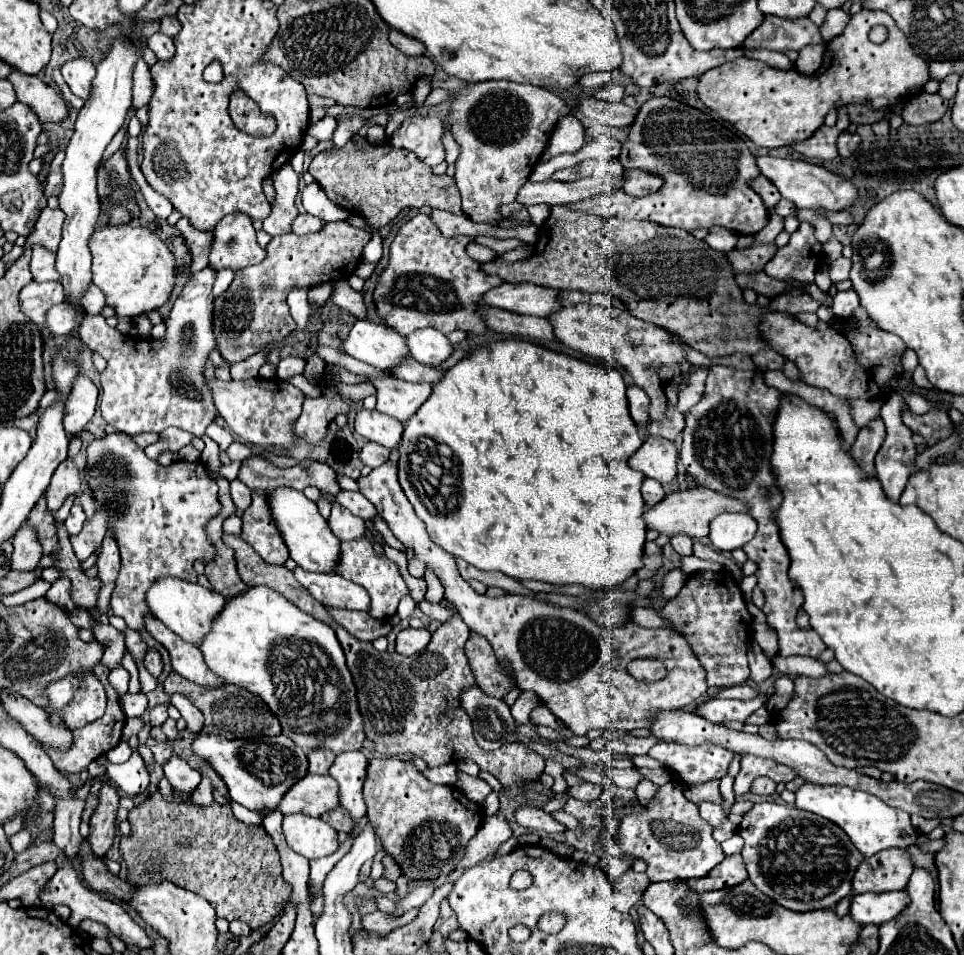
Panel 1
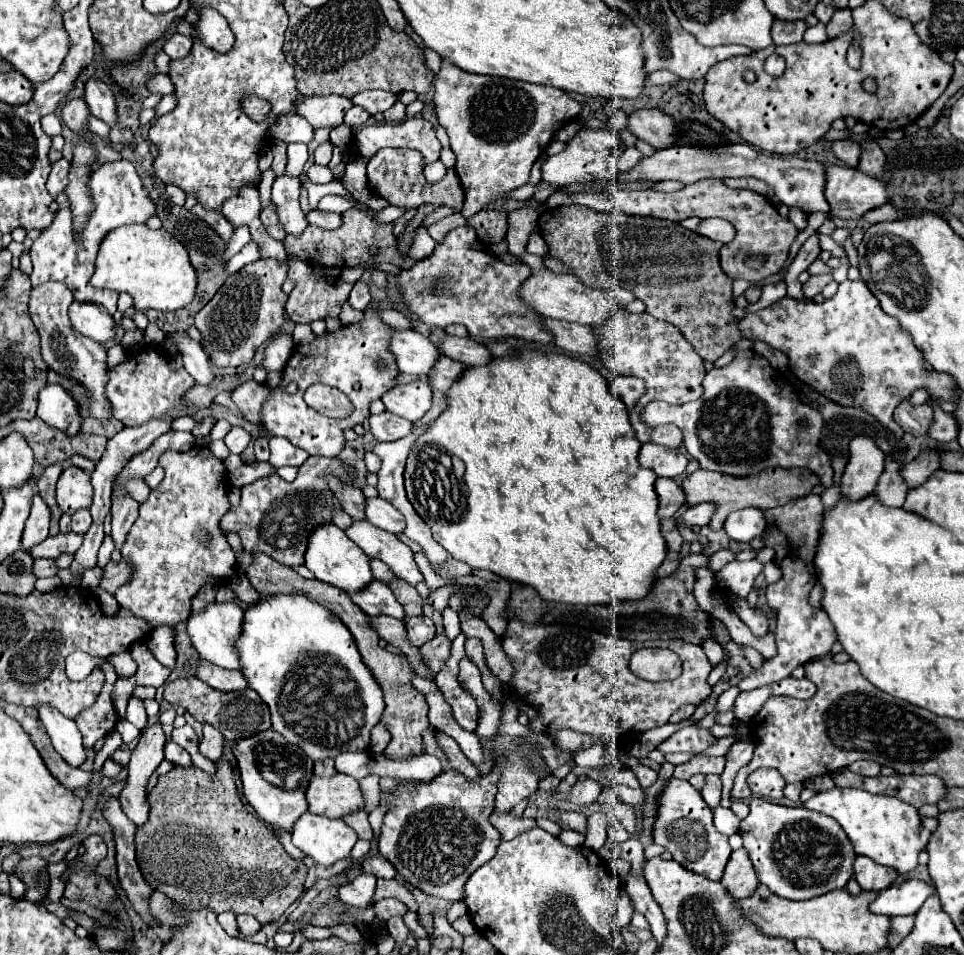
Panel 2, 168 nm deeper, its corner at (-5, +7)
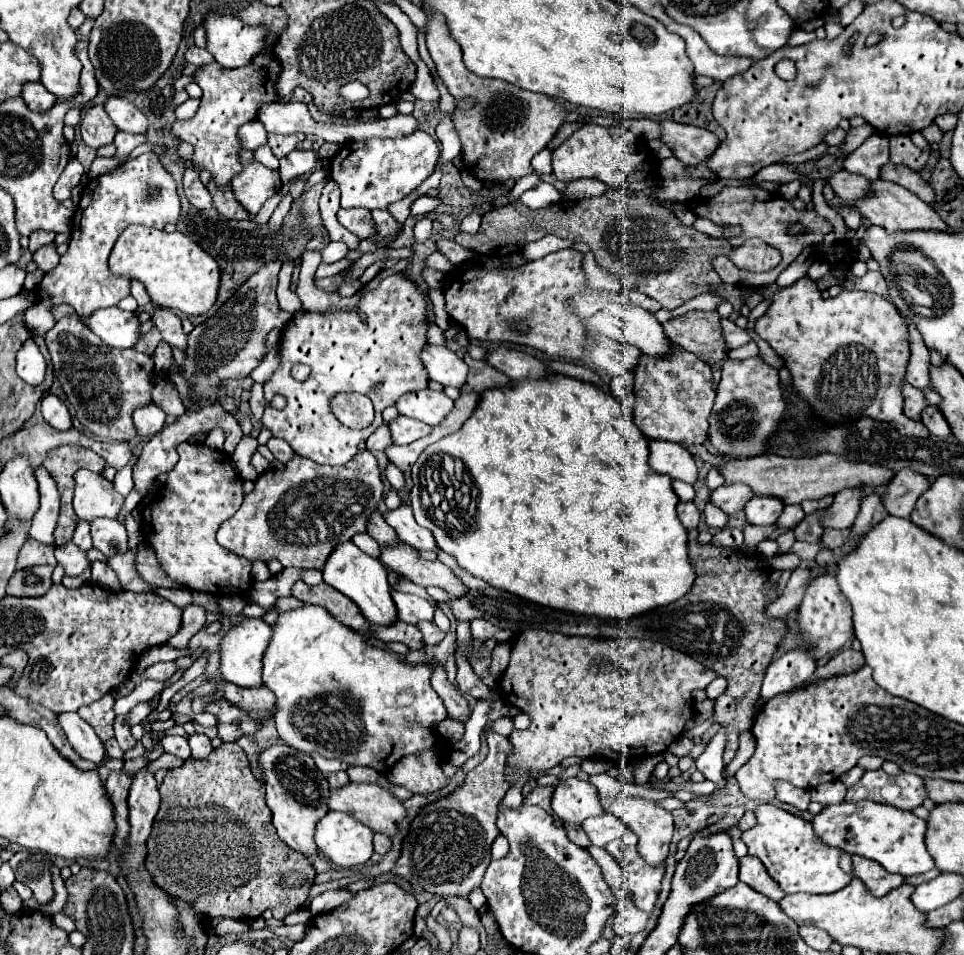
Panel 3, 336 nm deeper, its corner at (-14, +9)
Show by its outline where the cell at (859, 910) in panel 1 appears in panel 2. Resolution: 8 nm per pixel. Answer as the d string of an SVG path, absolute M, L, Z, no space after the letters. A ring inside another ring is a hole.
M907 879L903 883L895 883L877 893L875 901L869 905L873 913L881 915L915 915L923 901L933 893L925 881Z

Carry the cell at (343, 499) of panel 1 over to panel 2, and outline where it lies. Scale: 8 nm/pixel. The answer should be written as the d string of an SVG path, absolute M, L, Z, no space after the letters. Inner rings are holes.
M381 497L365 499L365 519L373 523L375 527L389 531L389 533L403 531L403 515L389 501Z

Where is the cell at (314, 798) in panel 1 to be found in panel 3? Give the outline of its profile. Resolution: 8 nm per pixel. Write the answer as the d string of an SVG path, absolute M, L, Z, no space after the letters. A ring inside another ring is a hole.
M348 783L346 787L332 791L328 807L350 813L374 833L384 833L388 837L398 833L398 827L406 817L406 809L398 797L388 789L366 783Z

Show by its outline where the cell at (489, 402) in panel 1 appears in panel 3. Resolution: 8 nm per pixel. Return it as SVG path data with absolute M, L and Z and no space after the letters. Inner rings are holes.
M552 375L552 381L514 381L512 389L488 389L484 391L484 401L480 401L480 409L476 409L476 413L472 413L472 417L466 421L466 425L436 441L434 445L430 445L428 449L422 451L422 455L418 457L418 461L412 467L412 481L414 487L410 491L410 505L414 511L416 521L430 529L438 547L446 553L450 553L456 563L468 571L470 575L486 581L488 585L508 591L516 597L522 597L526 601L532 601L536 605L542 607L550 607L556 611L566 611L566 613L574 613L574 615L592 615L592 617L600 617L600 619L616 619L622 623L628 623L630 619L648 613L656 607L666 607L674 601L678 601L680 597L684 597L690 587L694 585L696 579L696 571L692 569L690 557L688 557L688 531L686 527L680 523L678 515L676 515L676 505L678 505L678 497L672 489L672 479L654 473L648 465L648 439L644 443L644 435L642 431L636 427L634 419L632 419L632 411L626 411L626 405L622 405L614 395L606 395L600 389L596 389L594 385L582 383L578 379L570 379L560 375L560 381L556 381L556 375ZM442 455L450 455L450 457L458 457L462 461L460 467L460 475L456 479L454 475L454 483L460 483L456 487L454 493L454 507L450 509L450 513L442 513L440 511L440 501L432 501L432 495L438 491L436 483L432 481L432 471L440 467L440 457Z

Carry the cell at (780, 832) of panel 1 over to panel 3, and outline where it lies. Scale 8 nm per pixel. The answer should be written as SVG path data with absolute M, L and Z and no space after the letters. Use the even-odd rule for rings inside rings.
M764 803L754 809L758 823L742 833L742 841L748 847L748 855L760 859L770 873L770 877L786 891L786 893L810 893L810 895L830 895L844 889L852 875L844 873L838 865L840 849L828 849L814 839L812 823L786 813L784 809Z

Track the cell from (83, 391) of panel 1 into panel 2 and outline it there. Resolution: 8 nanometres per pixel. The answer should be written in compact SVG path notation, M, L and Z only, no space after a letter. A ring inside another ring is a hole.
M47 385L39 393L37 417L47 425L61 429L69 437L75 437L81 431L81 413L79 403L69 395L63 385Z

